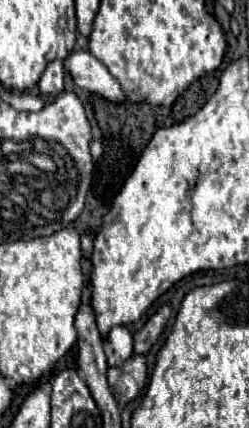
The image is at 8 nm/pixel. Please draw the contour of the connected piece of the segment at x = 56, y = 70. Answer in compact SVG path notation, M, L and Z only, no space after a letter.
M54 60L48 64L48 68L44 70L40 82L38 82L38 90L40 94L58 94L64 90L64 78L66 74L62 72L62 60Z

